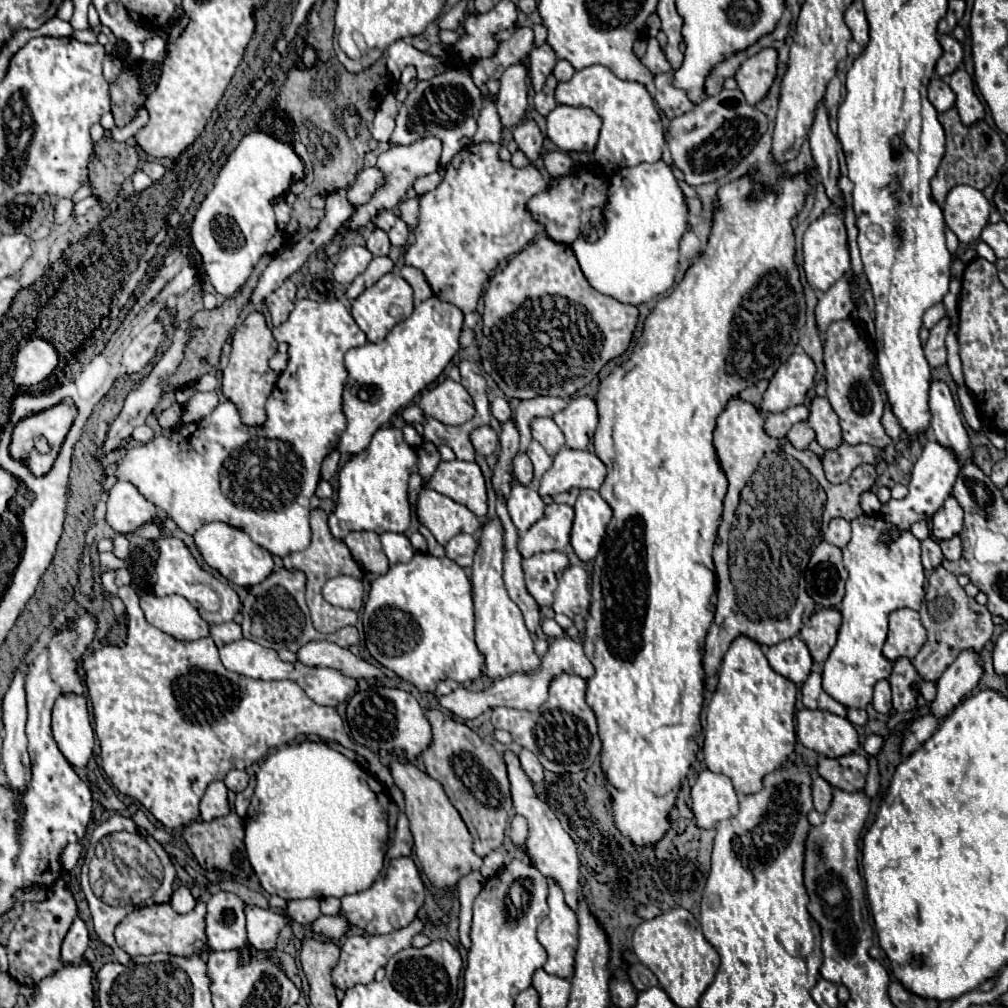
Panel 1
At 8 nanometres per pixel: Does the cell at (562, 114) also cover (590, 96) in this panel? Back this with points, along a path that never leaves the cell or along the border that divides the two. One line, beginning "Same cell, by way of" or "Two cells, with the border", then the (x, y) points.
Two cells, with the border (558, 104), (572, 105), (573, 107), (589, 107), (589, 109), (592, 109), (601, 117), (601, 132), (594, 150)

